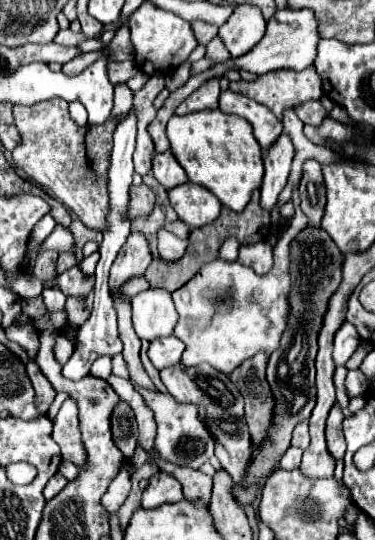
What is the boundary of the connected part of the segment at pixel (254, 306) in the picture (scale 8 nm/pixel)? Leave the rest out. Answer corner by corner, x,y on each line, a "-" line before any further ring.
297,201
295,217
291,219
289,229
273,247
274,263
267,275
255,275
255,271
243,267
237,261
229,263
215,259
203,265
201,273
197,273
189,283
173,293
173,301
179,313
175,337
187,345
181,359
183,365
195,367
199,363
209,363
217,371
229,375
245,359
257,355
259,351
265,355
277,351
289,321
289,247
305,223
305,215
301,213

